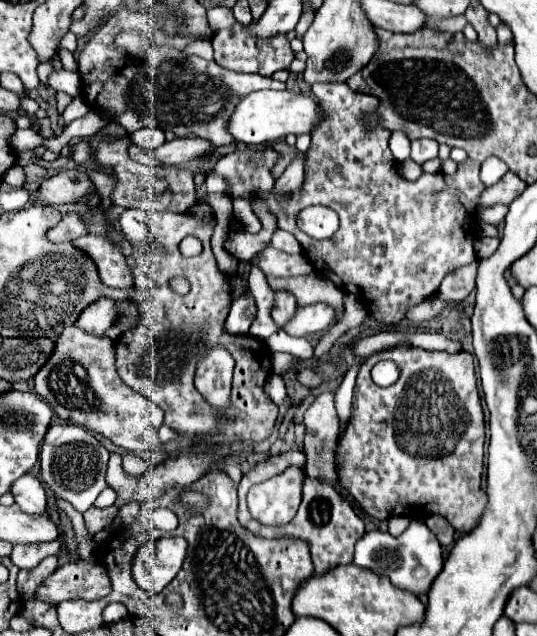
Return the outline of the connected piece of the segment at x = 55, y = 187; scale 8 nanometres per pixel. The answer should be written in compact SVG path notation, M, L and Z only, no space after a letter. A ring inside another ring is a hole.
M64 170L50 178L46 178L40 184L38 198L47 205L66 204L80 200L88 190L92 188L92 182L84 174L84 170Z

